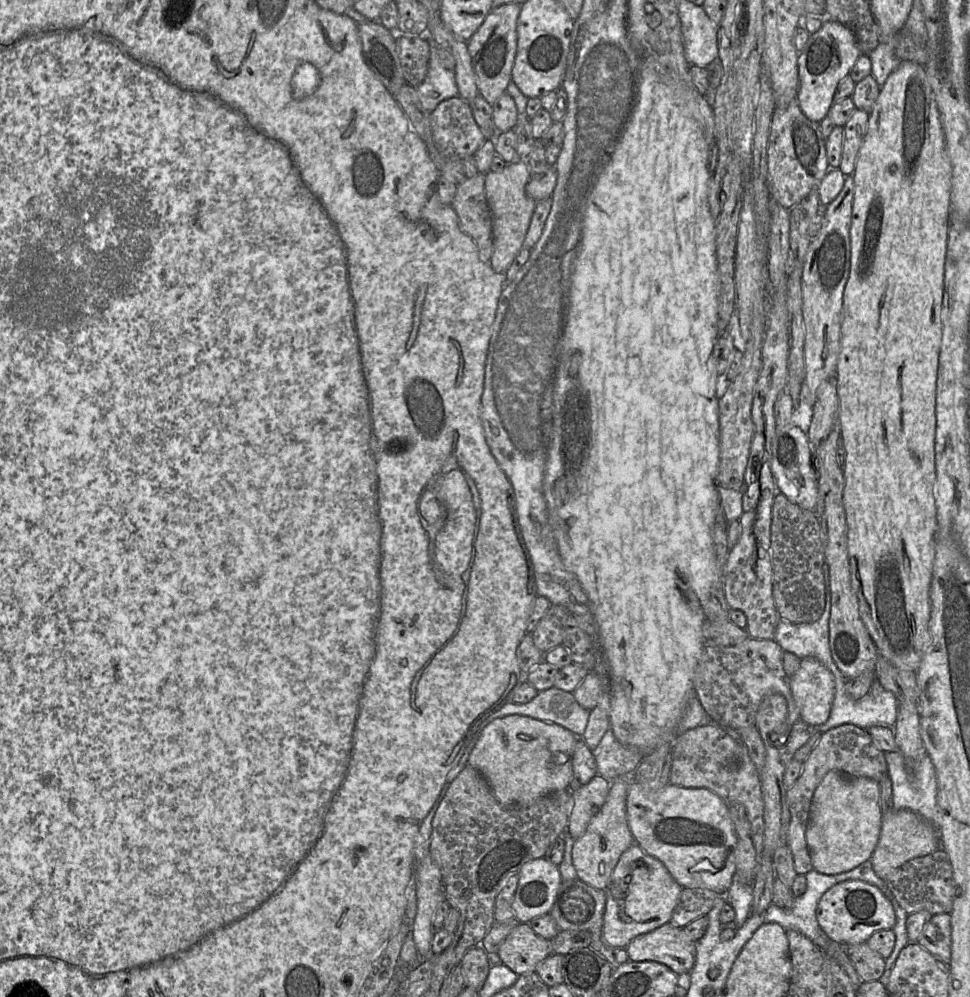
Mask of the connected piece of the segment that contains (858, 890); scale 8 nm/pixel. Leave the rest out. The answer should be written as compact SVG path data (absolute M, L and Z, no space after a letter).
M860 880L842 882L827 890L818 902L816 919L831 940L844 945L866 943L874 932L892 930L896 922L891 901L879 888Z

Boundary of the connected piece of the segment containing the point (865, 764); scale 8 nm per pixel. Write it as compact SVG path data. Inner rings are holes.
M842 724L821 734L821 738L802 763L802 772L795 784L787 789L786 798L791 819L786 833L786 845L791 851L795 872L806 875L813 864L806 841L813 795L823 778L831 771L839 771L853 777L865 777L880 783L887 775L884 752L879 750L867 730L853 724Z

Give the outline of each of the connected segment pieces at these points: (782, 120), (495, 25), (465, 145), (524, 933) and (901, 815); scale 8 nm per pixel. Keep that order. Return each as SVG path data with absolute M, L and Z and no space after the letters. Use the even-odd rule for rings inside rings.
M795 100L786 107L776 106L771 119L767 149L767 184L774 202L790 209L806 198L830 170L825 140L819 123L808 119Z
M508 3L491 9L482 25L467 41L478 92L493 104L506 92L512 81L512 68L517 51L517 21L521 4Z
M451 97L431 111L434 144L439 152L448 152L461 159L473 156L487 140L476 123L470 102Z
M525 923L518 924L497 951L501 963L517 975L535 972L537 965L551 954L550 940L538 936Z
M893 810L883 816L880 838L870 860L876 875L886 881L907 861L929 855L940 848L940 834L932 824L911 810Z

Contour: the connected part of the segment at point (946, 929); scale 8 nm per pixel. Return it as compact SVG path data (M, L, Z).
M933 915L924 926L917 943L941 961L948 963L952 947L951 915Z

